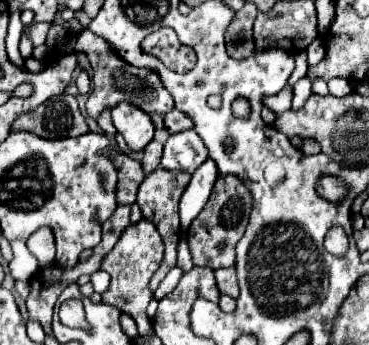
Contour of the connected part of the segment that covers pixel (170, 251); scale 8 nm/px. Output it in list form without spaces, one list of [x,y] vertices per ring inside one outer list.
[[[157,168],[155,172],[151,172],[139,186],[139,192],[137,192],[137,204],[141,208],[141,214],[143,218],[151,220],[161,238],[163,238],[163,244],[165,244],[165,258],[159,266],[159,270],[153,274],[151,282],[149,282],[149,288],[151,292],[157,290],[159,282],[167,276],[167,272],[177,264],[177,242],[179,242],[179,230],[181,230],[181,224],[179,224],[179,198],[185,190],[185,186],[189,184],[191,180],[191,174],[185,174],[185,172],[171,172],[171,170],[165,170],[165,168]]]

